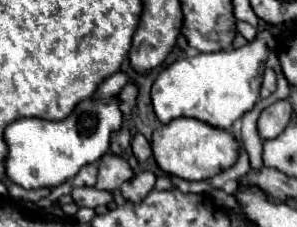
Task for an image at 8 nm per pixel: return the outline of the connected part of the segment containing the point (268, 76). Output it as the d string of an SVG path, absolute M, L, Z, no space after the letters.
M265 68L263 74L263 86L261 86L261 98L271 96L277 90L277 74L273 68Z

